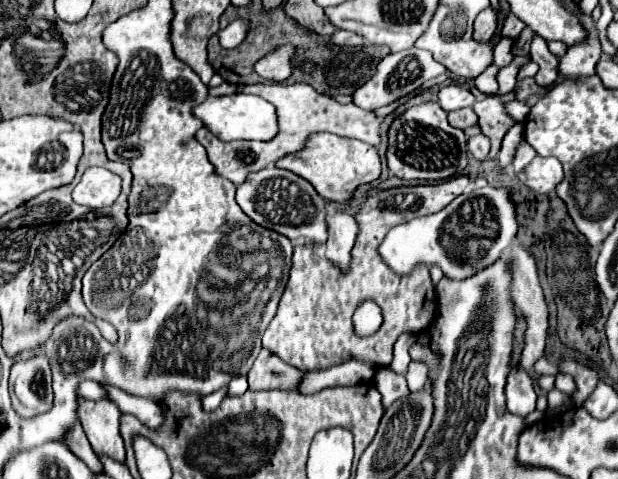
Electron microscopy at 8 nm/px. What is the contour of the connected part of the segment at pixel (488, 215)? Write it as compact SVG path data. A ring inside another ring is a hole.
M482 187L456 197L438 213L422 215L388 231L378 247L380 257L398 275L408 275L416 265L440 267L448 279L468 279L500 259L516 237L516 203L508 187Z

